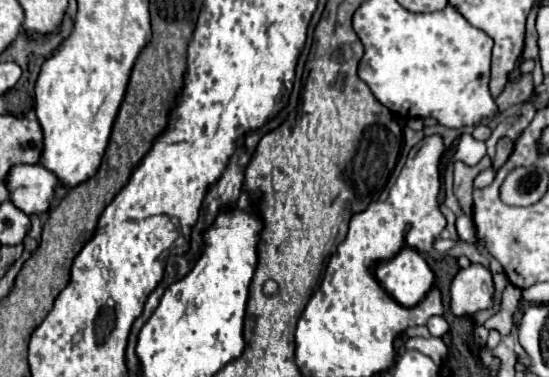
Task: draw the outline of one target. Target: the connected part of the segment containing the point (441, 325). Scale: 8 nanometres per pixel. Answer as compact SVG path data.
M430 317L428 321L428 329L434 337L442 337L448 331L448 323L444 317Z

